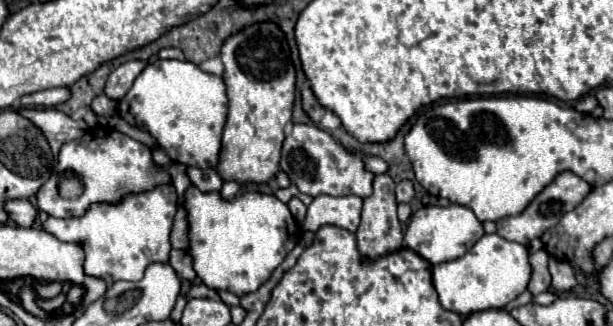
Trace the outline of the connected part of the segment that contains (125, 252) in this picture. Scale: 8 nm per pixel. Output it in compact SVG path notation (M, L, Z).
M158 186L150 192L142 192L142 194L132 194L126 196L120 204L94 204L90 206L90 210L80 216L80 218L48 218L42 224L42 230L56 236L62 242L78 242L82 244L84 252L86 252L86 260L84 260L84 272L88 276L94 278L102 278L106 284L118 282L118 280L140 280L144 276L146 266L154 264L154 262L168 262L170 260L170 230L172 230L172 220L176 214L176 190L174 186Z

